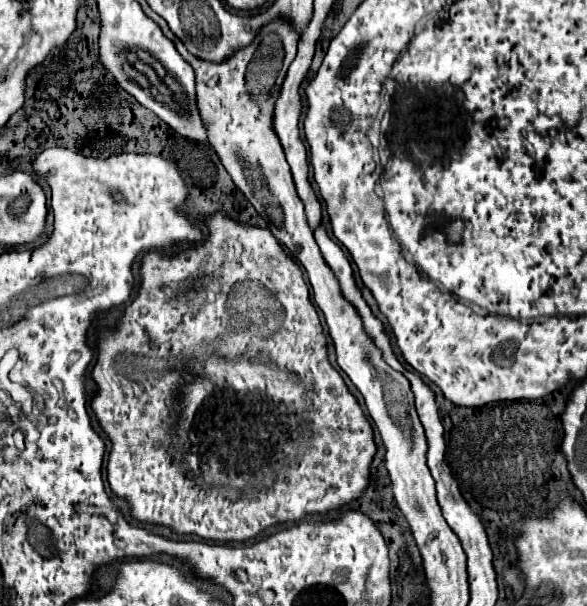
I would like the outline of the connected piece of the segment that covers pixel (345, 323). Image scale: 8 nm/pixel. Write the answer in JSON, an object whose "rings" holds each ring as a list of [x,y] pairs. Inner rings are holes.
{"rings":[[[275,20],[265,26],[251,46],[239,50],[231,60],[221,64],[203,62],[191,56],[187,50],[179,52],[183,60],[187,60],[187,64],[191,64],[195,70],[199,116],[207,128],[209,144],[217,152],[235,186],[253,204],[257,214],[271,224],[267,226],[271,234],[285,248],[289,248],[289,252],[307,270],[309,282],[313,286],[315,304],[325,314],[329,334],[335,342],[337,364],[363,394],[369,416],[373,418],[387,446],[385,466],[393,482],[395,502],[409,522],[411,534],[423,558],[427,580],[467,580],[465,552],[461,548],[459,538],[445,522],[437,504],[435,480],[427,468],[425,458],[427,438],[413,406],[411,384],[401,372],[393,370],[383,360],[379,348],[365,332],[363,320],[359,320],[359,312],[355,312],[355,306],[351,306],[349,300],[345,300],[345,296],[339,292],[339,280],[335,280],[335,274],[331,272],[331,268],[327,268],[327,262],[319,252],[319,246],[307,224],[303,202],[295,192],[295,182],[285,160],[283,146],[279,144],[279,138],[273,132],[271,120],[275,100],[279,98],[279,88],[285,80],[287,68],[297,54],[297,32],[293,30],[293,26],[281,26],[281,22],[283,20]],[[285,34],[291,36],[289,52],[283,46],[283,42],[287,42]],[[249,64],[253,68],[253,74],[259,76],[257,86],[247,84]],[[249,174],[261,174],[261,178],[251,178]]]}

